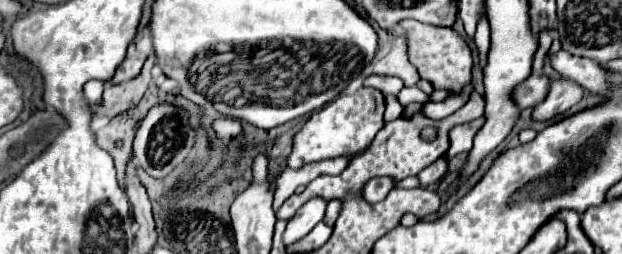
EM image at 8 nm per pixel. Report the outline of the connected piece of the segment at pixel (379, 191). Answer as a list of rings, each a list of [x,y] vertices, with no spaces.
[[[372,177],[370,181],[366,181],[366,185],[362,187],[362,197],[364,201],[368,201],[370,205],[382,201],[382,197],[386,197],[386,193],[392,189],[392,181],[388,177]]]

